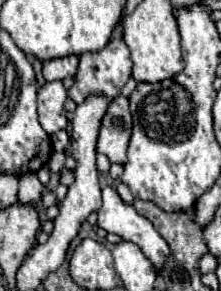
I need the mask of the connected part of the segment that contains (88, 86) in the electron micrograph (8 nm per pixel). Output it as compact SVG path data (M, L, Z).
M111 38L103 50L87 52L79 60L75 84L69 88L69 98L75 104L81 104L89 90L101 90L115 98L131 76L129 48L121 38Z

